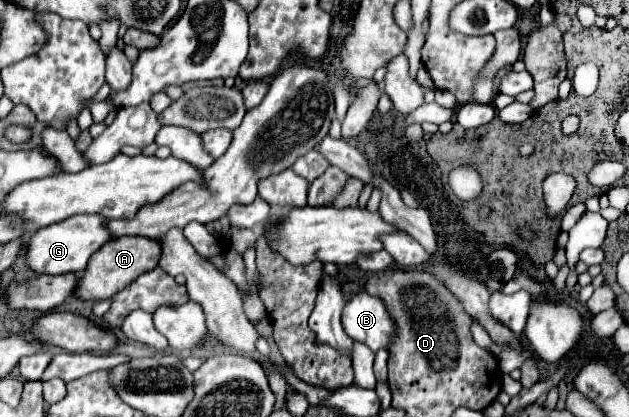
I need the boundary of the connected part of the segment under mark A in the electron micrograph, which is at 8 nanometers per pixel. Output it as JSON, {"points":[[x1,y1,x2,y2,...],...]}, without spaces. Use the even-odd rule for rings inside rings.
{"points":[[142,236,114,238,114,240,110,240,110,244,106,244,106,248,100,248,94,254,94,260,90,260,86,272,82,274,82,278,78,282,76,298,82,298,82,300,112,298,118,290,124,290,140,274,154,270,158,266,160,256,162,256,162,244,158,240,142,238]]}

